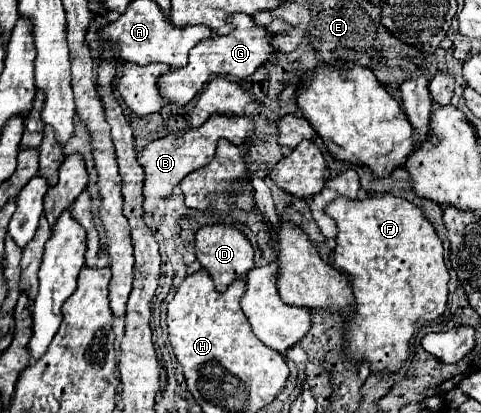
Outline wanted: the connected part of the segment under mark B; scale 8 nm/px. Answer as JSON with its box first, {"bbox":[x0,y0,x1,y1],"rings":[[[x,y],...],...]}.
{"bbox":[139,113,255,211],"rings":[[[215,113],[197,129],[189,129],[185,133],[171,133],[163,139],[157,139],[157,141],[149,143],[143,149],[143,153],[139,155],[139,163],[145,169],[145,211],[153,211],[155,203],[159,199],[169,197],[173,187],[179,185],[179,181],[187,173],[209,165],[213,161],[215,147],[217,147],[219,139],[227,139],[233,145],[251,145],[253,137],[255,137],[253,117],[249,117],[249,115],[233,117],[233,115]]]}

